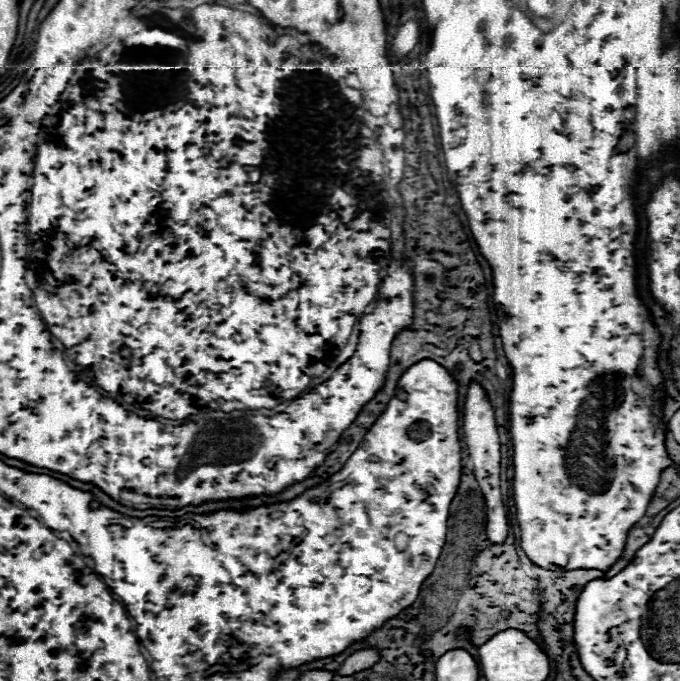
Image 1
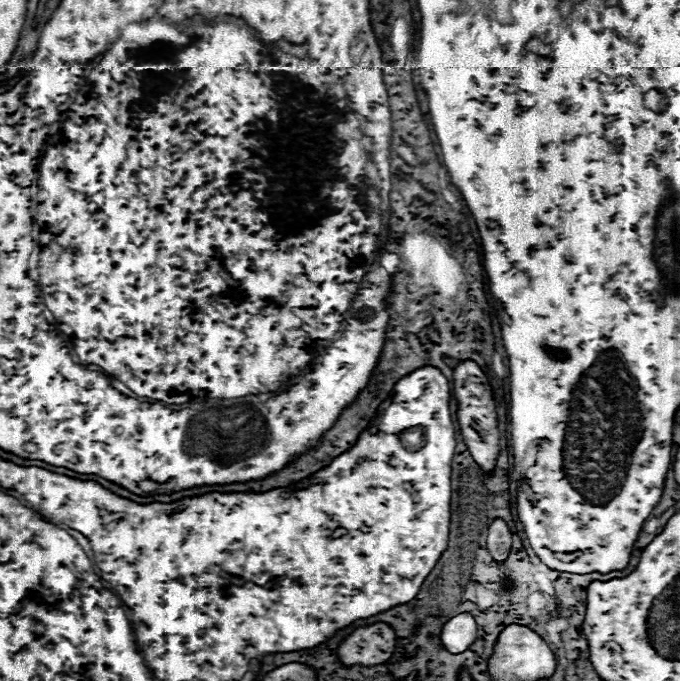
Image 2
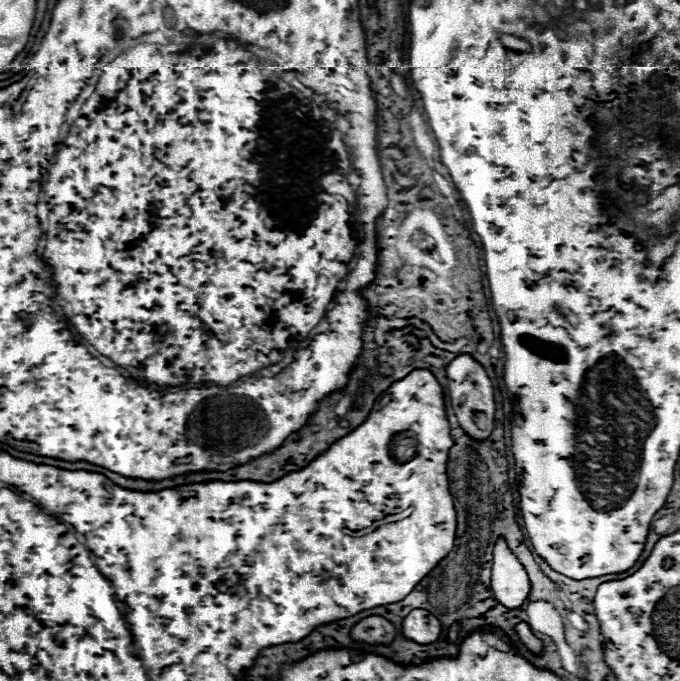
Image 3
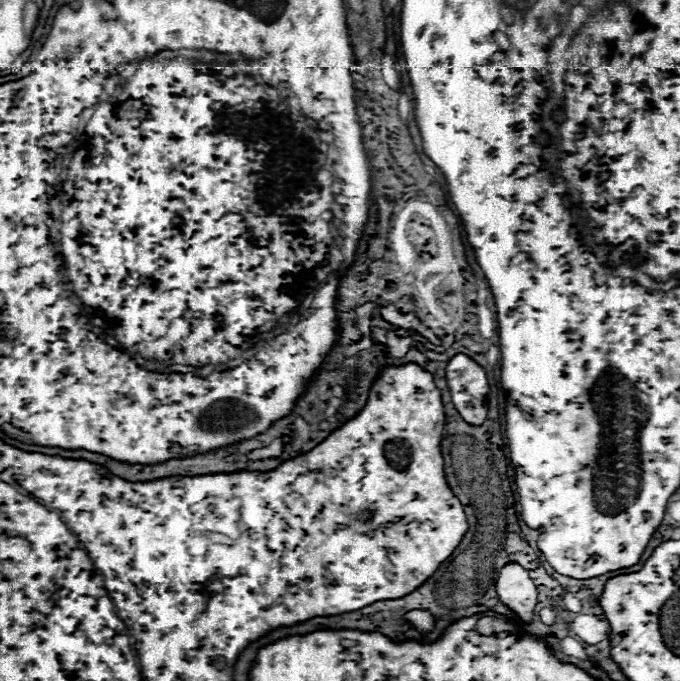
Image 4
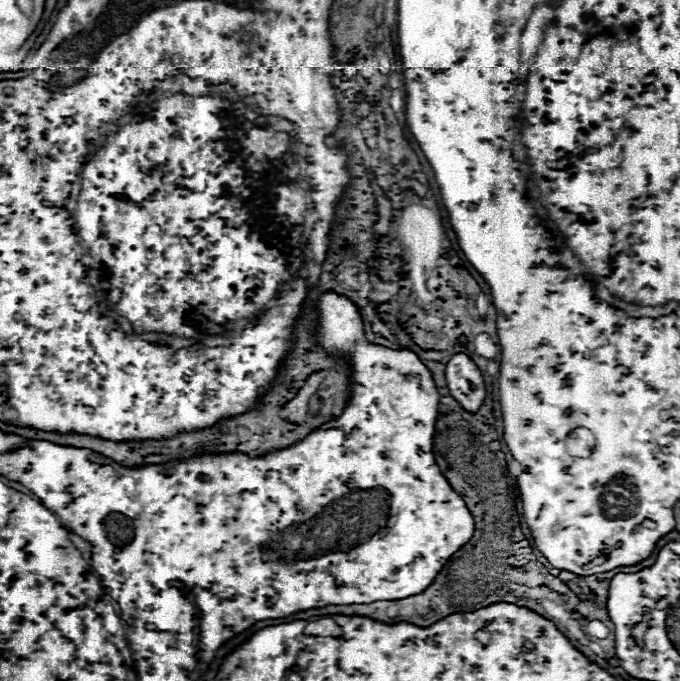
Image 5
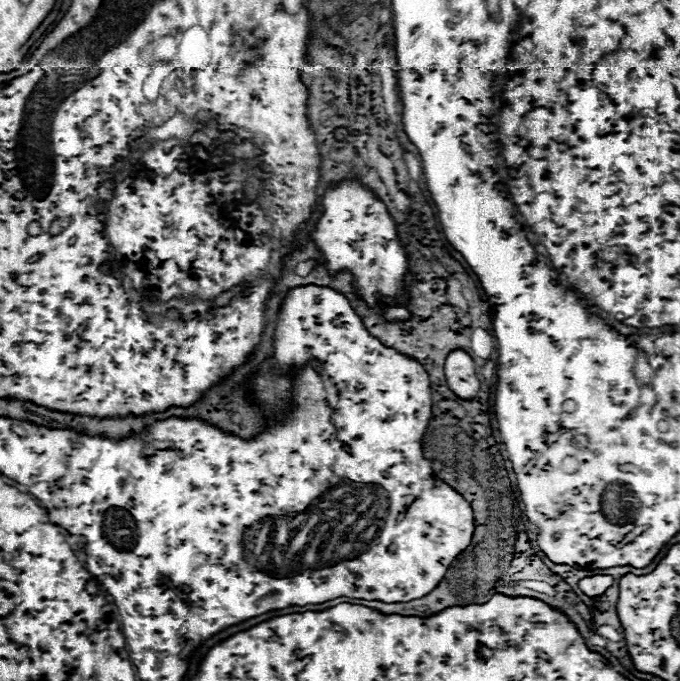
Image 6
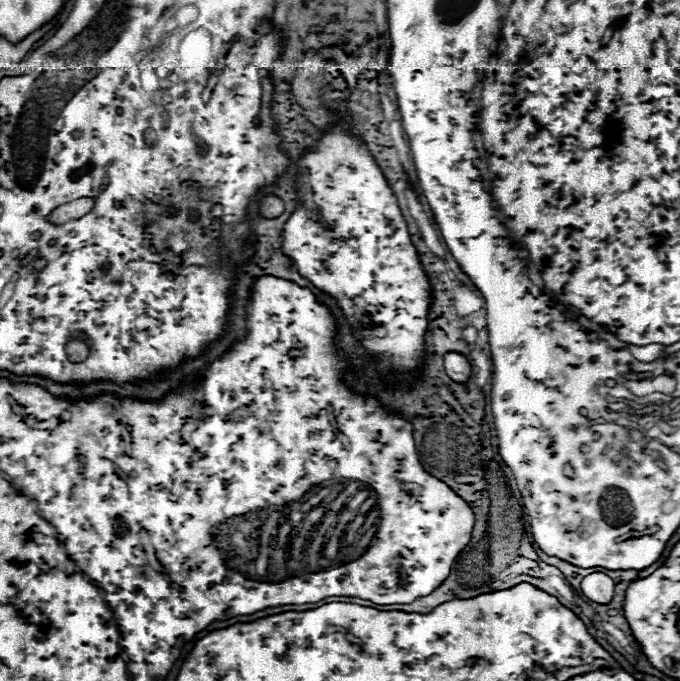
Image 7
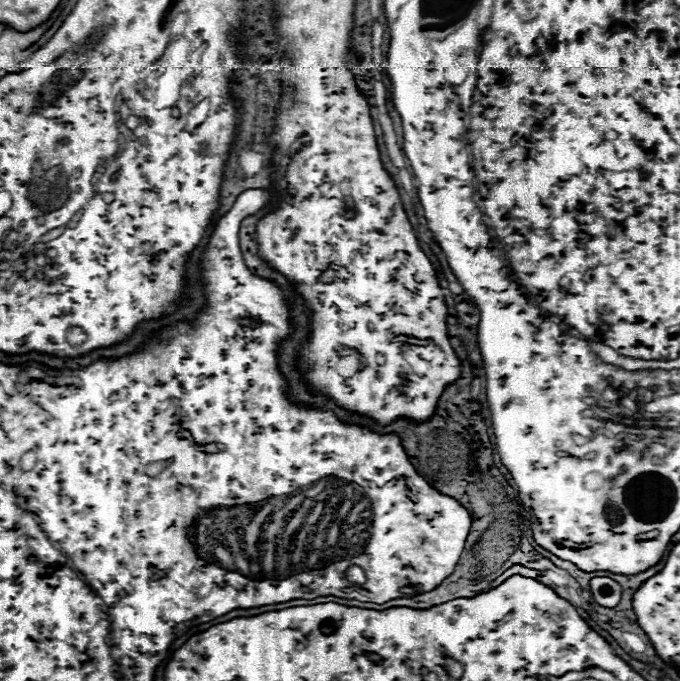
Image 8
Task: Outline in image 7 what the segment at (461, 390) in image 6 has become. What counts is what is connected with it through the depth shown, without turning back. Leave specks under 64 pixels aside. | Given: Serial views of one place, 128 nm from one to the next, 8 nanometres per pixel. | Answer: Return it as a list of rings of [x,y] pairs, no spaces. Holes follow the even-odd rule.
[[[446,352],[444,354],[445,372],[454,382],[466,382],[472,374],[470,362],[466,360],[466,356],[458,354],[458,352]]]

